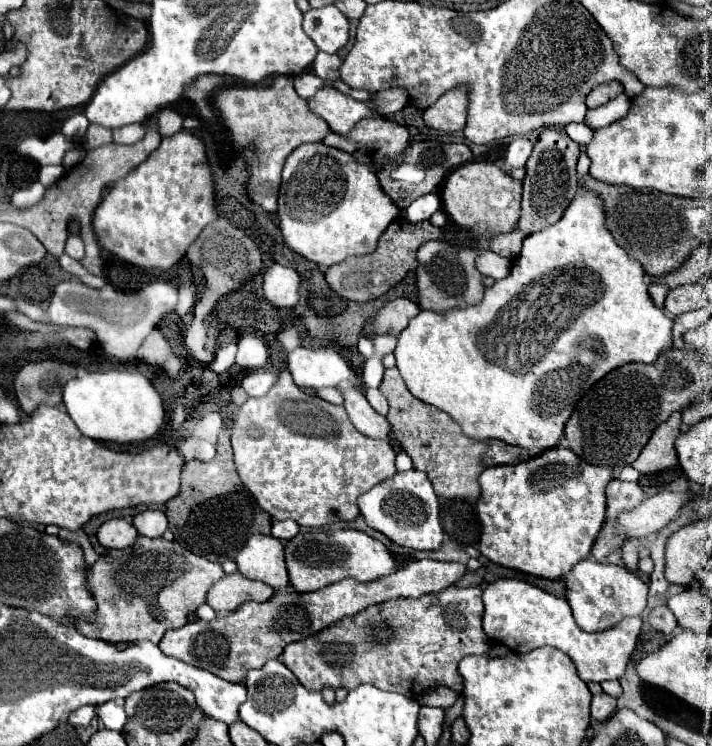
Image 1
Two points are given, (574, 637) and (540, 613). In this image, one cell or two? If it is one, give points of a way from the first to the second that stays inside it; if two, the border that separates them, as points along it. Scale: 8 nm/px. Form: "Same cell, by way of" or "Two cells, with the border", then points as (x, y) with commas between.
Same cell, by way of (557, 630)

